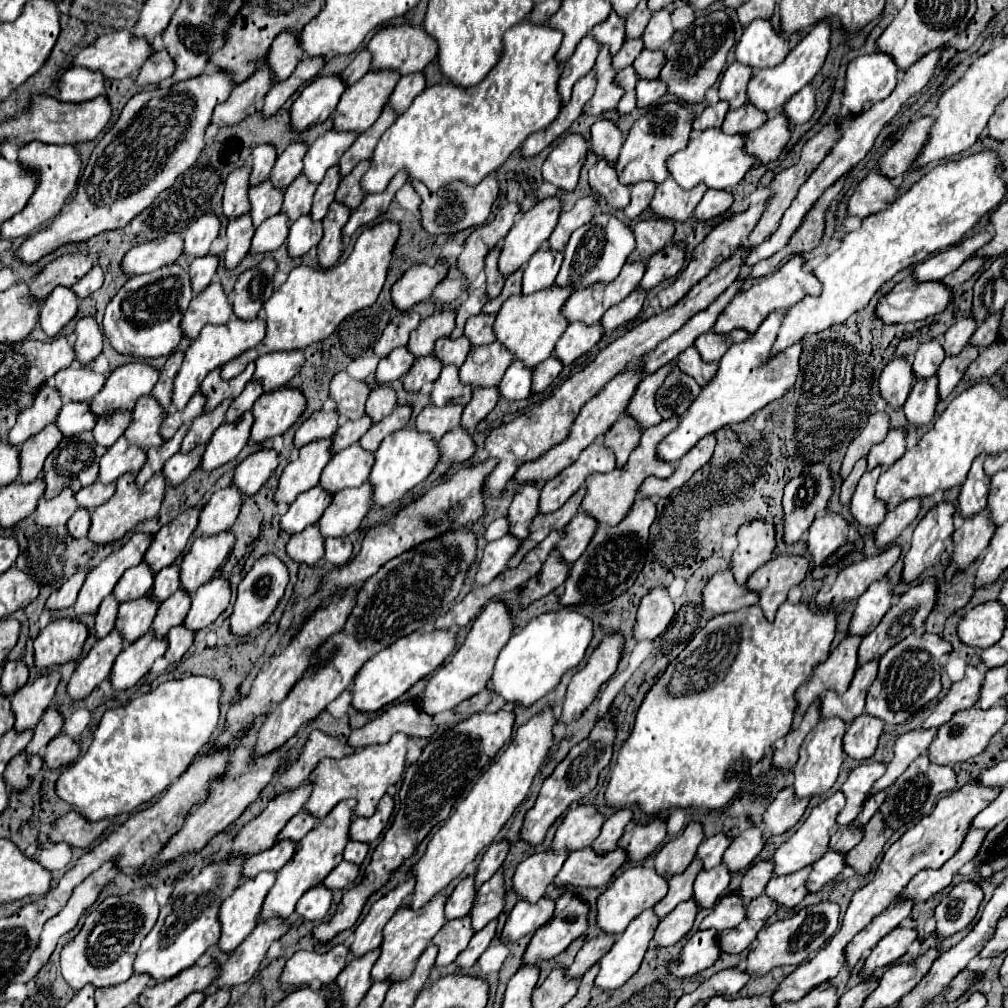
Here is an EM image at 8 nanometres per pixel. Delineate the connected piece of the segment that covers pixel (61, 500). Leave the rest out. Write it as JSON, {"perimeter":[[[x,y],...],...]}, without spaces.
{"perimeter":[[[68,489],[54,497],[52,501],[44,501],[44,497],[38,501],[36,507],[36,525],[40,527],[58,527],[66,525],[66,521],[72,517],[72,513],[78,509],[76,499]]]}

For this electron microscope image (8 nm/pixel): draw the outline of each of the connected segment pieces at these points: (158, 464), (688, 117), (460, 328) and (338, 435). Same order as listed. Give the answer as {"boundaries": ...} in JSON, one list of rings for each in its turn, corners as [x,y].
{"boundaries":[[[[182,425],[182,427],[178,429],[178,433],[174,433],[174,437],[172,437],[170,441],[166,441],[164,445],[160,445],[160,449],[148,449],[148,453],[146,453],[148,459],[146,459],[144,467],[142,467],[142,471],[136,475],[136,485],[138,485],[138,487],[144,485],[154,473],[160,473],[162,467],[164,467],[164,463],[166,463],[172,455],[178,453],[180,443],[182,443],[186,431],[188,431],[188,425]]],[[[676,101],[658,105],[658,107],[654,107],[654,111],[644,113],[632,125],[628,139],[616,161],[616,171],[618,171],[620,183],[622,185],[636,185],[640,181],[654,181],[656,185],[662,183],[668,177],[668,171],[664,169],[664,161],[672,153],[676,153],[676,151],[684,149],[684,145],[688,145],[692,121],[694,121],[694,115],[688,111],[688,107],[680,105]]],[[[480,285],[480,287],[474,287],[472,291],[470,291],[470,295],[468,295],[468,299],[460,305],[460,309],[458,309],[458,315],[456,315],[456,329],[452,331],[452,339],[458,339],[458,337],[462,337],[462,333],[464,333],[464,323],[468,321],[468,317],[472,317],[472,315],[478,315],[480,311],[482,311],[482,307],[484,307],[484,303],[488,301],[488,297],[486,297],[486,285]]],[[[366,415],[360,421],[344,421],[344,423],[340,423],[338,431],[332,437],[332,455],[336,455],[338,451],[342,451],[342,449],[346,449],[350,445],[356,445],[370,427],[372,427],[372,421]]]]}

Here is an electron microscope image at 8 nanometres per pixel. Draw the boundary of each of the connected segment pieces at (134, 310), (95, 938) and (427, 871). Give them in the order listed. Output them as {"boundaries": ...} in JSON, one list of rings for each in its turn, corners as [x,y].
{"boundaries":[[[[166,265],[142,277],[130,277],[104,313],[104,333],[112,347],[122,355],[138,359],[156,359],[176,351],[182,339],[182,313],[192,301],[188,273],[178,265]]],[[[144,885],[142,895],[136,893],[108,895],[100,905],[96,905],[88,913],[80,933],[64,945],[60,957],[64,979],[76,991],[80,991],[86,983],[92,983],[94,987],[108,987],[132,977],[140,943],[154,927],[158,913],[160,905],[156,901],[152,885]]],[[[544,709],[542,715],[532,717],[526,725],[518,727],[514,741],[500,755],[500,759],[476,781],[472,791],[464,797],[464,801],[456,807],[456,813],[432,835],[426,853],[412,867],[414,891],[412,899],[406,903],[412,909],[424,907],[436,893],[440,893],[450,881],[454,881],[468,863],[472,863],[478,853],[490,847],[504,827],[504,823],[512,817],[514,809],[524,801],[530,791],[530,785],[544,763],[550,747],[552,747],[552,727],[556,719],[550,709]]]]}

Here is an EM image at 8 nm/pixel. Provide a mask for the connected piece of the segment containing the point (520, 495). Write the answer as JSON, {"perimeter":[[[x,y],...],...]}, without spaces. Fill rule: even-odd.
{"perimeter":[[[528,483],[516,493],[516,497],[508,509],[508,515],[512,521],[512,527],[510,527],[512,535],[522,537],[522,539],[528,537],[530,525],[532,525],[534,517],[538,515],[538,503],[540,503],[540,485],[538,483]]]}

